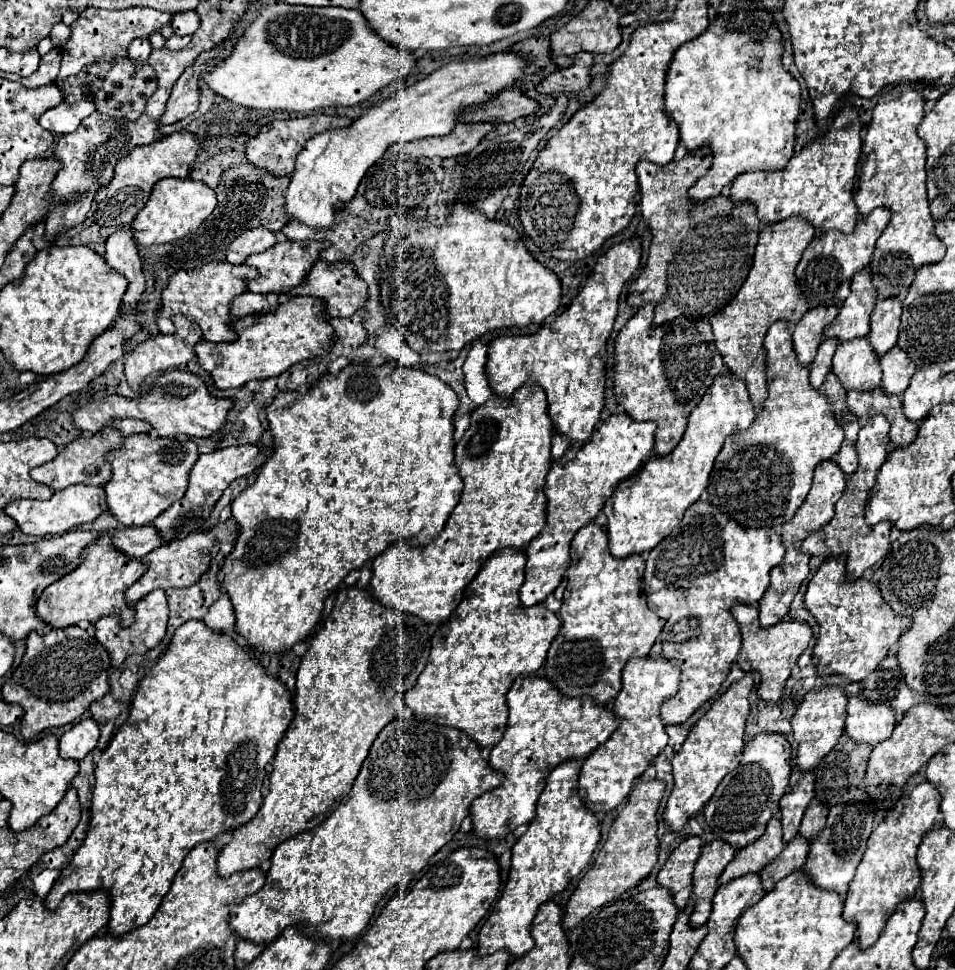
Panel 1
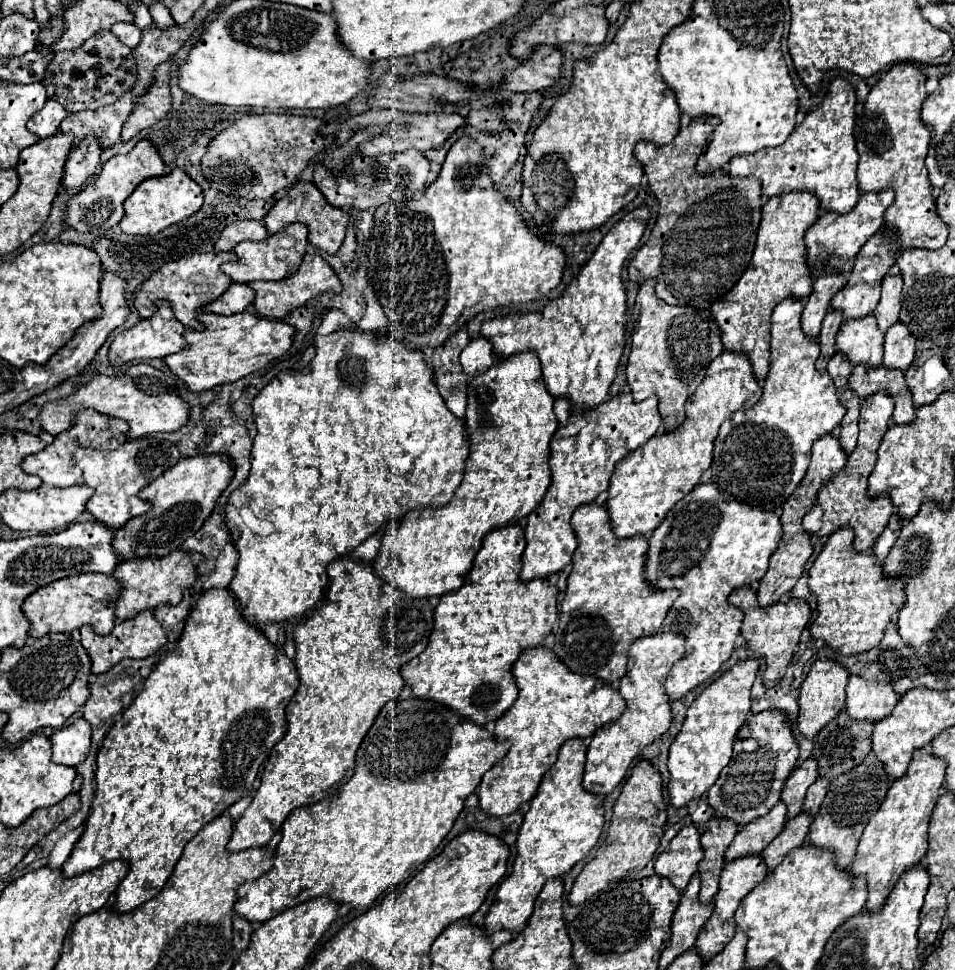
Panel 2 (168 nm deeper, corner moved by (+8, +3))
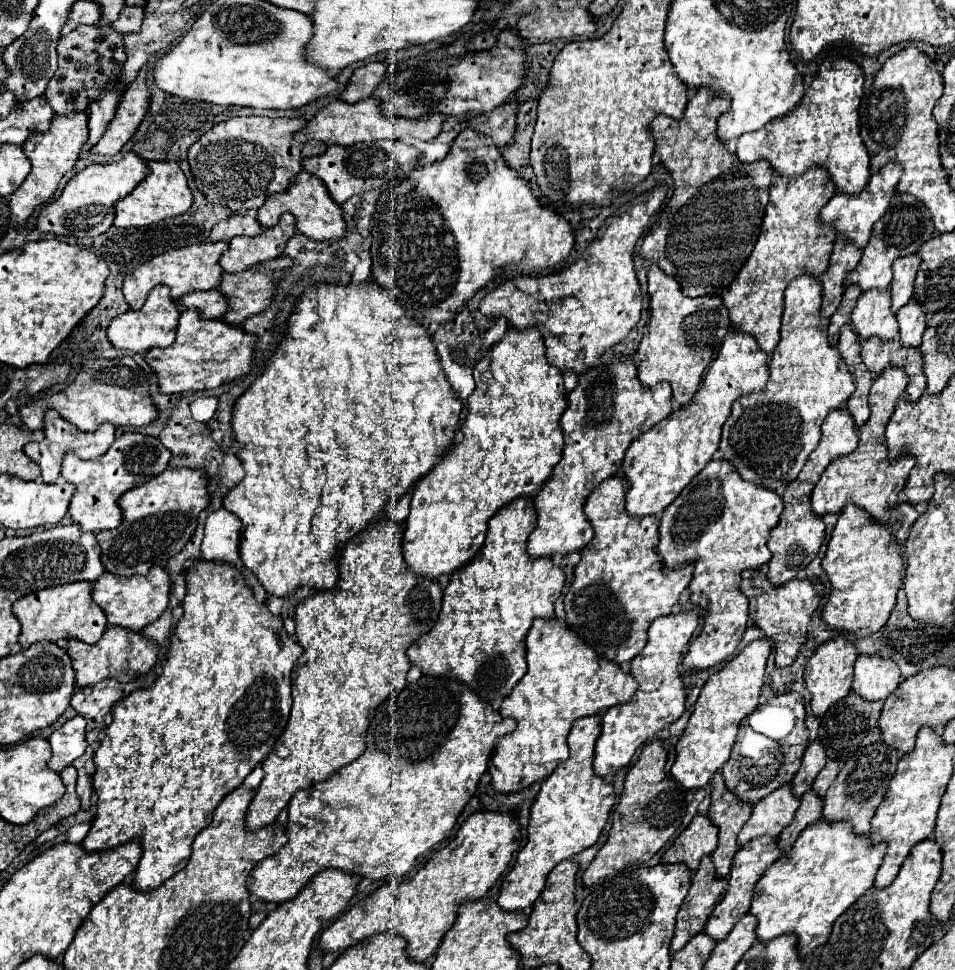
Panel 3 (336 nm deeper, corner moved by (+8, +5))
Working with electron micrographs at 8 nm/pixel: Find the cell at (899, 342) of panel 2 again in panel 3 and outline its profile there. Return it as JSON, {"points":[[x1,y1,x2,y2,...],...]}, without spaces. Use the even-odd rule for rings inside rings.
{"points":[[909,300,897,312,897,320,899,320,899,342,901,342,901,346,919,348,921,336,923,336,923,330,925,330,925,322,927,322,921,306,917,306,917,302]]}

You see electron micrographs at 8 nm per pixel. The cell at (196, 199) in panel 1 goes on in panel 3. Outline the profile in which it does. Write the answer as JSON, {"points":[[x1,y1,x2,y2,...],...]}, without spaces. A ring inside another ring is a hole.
{"points":[[171,160,149,162,149,170,151,170,151,174,141,184,137,184,137,188,129,196,125,196,121,202,117,202,115,222,113,222,115,226,141,228,141,226,157,224,157,222,171,218,171,216,179,216,191,208,193,194,189,190,187,178,177,162,171,162]]}

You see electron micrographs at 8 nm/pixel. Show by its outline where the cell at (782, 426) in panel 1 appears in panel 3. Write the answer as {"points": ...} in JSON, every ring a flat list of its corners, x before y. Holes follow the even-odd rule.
{"points":[[799,276,791,282,791,286,787,286,785,304,783,304,783,322,781,322,781,342,771,354,769,382,765,390,737,398,733,402,731,416,723,424,723,434,719,444,721,458,727,460,731,466,735,466,741,478,757,486,763,486,767,490,773,490,777,494,783,494,785,486,799,476,801,468,807,462,807,456,817,448,817,442,821,440,821,424,827,418,827,414,835,408,843,408,855,390,847,366,841,362,837,350,829,346,829,336,827,336,829,320,817,318,819,306,821,306,819,278]]}

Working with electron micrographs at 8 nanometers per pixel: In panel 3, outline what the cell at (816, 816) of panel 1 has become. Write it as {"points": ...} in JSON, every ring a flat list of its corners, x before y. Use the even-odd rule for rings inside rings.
{"points":[[827,762,825,768,817,774,817,778,813,782,813,792,819,798,823,798,825,792,827,792,827,788,831,786,831,782,837,778,837,774,839,774,839,764,837,762]]}

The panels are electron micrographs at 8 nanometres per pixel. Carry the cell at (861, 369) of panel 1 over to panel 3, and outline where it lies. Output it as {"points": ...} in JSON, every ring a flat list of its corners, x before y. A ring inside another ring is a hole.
{"points":[[881,290,861,294,849,324,861,342,869,338,879,338,883,342,893,340,897,336,897,318,889,306,889,290,885,290,885,294,881,294]]}

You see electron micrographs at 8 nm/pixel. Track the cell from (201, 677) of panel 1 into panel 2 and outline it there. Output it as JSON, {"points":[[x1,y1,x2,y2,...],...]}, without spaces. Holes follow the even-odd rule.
{"points":[[227,588,205,590,199,596,195,608,189,612,185,630,183,630,181,638,177,640,177,646,171,652,167,652,167,656,157,664,157,668,145,680,141,692,123,710,123,716,113,724,113,728,105,736,103,746,101,746,101,750,97,754,97,770,95,770,97,792,95,792,95,800,93,800,93,806,91,806,91,816,85,822,85,832,83,832,81,840,75,844,71,856,63,864,63,874,65,876,79,876,79,874,83,874,87,870,93,870,97,866,103,866,103,864,107,864,111,860,127,860,129,862,129,874,125,876,125,880,117,888,117,900,115,900,113,908,117,908,117,912,129,912,129,910,145,904,149,898,155,898,163,890,167,878,171,876,177,860,183,854,185,844,205,824,209,824,213,818,221,816,231,804,235,804,239,798,251,794,251,788,253,788,253,782,257,778,257,772,265,764,265,760,269,758,269,750,283,738,283,734,287,730,285,708,291,702,293,694,297,692,297,686,299,686,299,676,297,676,293,660,277,644,271,644,267,640,267,636,259,628,255,628,255,626,251,626,251,624,247,624,243,620,241,610,237,608,235,598,231,596,231,592]]}

